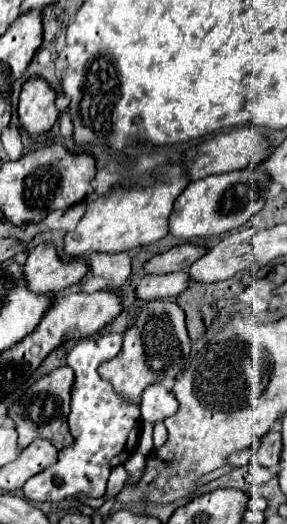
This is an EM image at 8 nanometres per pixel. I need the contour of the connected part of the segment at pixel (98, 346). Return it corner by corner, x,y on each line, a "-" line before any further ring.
110,333
98,339
82,339
74,345
74,349
66,355
68,365
74,371
72,385
72,411
68,415
70,435
74,443
62,447
58,451
58,459
54,465
30,477
22,491
30,501
60,501
72,497
76,493
84,493
88,497
102,497
106,493
106,481
110,471
116,465
122,465
128,459
128,453
134,451
140,435
140,409
136,403
122,399
120,393
114,391
110,381
104,381
98,375
98,365
114,359
122,349
122,335

